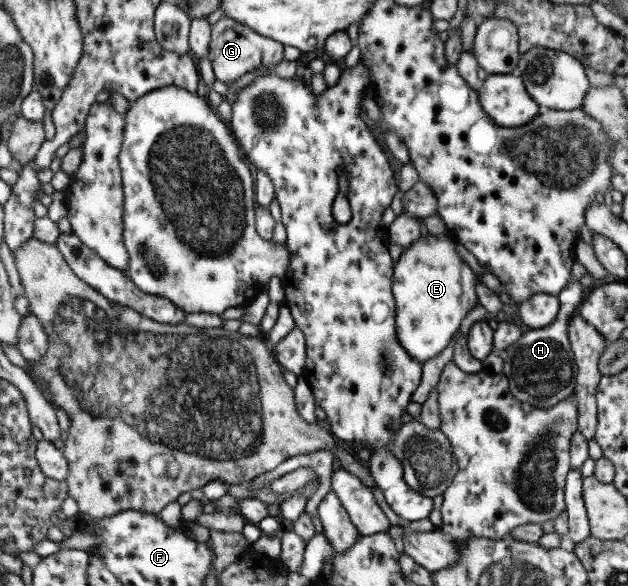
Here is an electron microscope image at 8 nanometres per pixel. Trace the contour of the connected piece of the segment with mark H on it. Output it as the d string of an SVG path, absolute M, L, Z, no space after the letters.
M576 281L568 283L556 296L559 307L554 320L542 328L529 329L502 350L504 364L501 374L507 378L508 390L516 400L534 408L550 408L573 394L577 367L567 337L567 324L572 310L576 310L587 290Z

